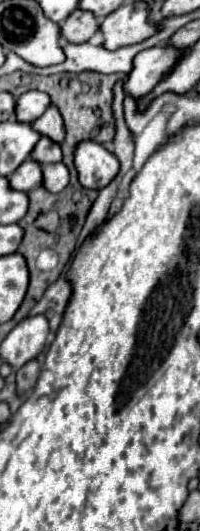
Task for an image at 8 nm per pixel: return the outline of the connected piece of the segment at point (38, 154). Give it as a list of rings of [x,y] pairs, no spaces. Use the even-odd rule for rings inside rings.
[[[41,138],[37,142],[37,146],[33,148],[33,154],[31,154],[33,160],[37,160],[39,164],[49,164],[49,162],[61,162],[63,154],[61,154],[61,146],[49,138]]]

